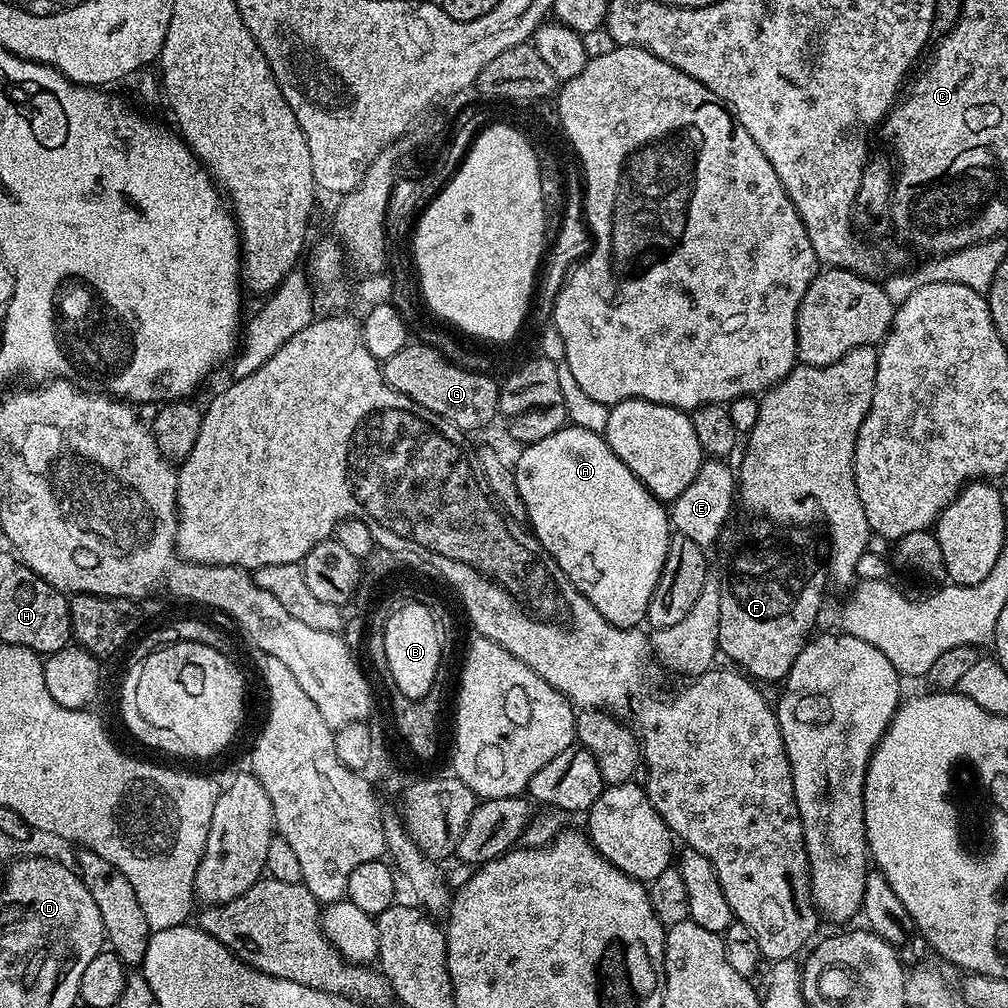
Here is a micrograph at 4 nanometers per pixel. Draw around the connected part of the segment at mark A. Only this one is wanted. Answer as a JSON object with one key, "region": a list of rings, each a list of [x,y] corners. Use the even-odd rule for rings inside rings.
{"region":[[[565,426],[554,434],[521,447],[519,450],[521,451],[520,457],[517,458],[516,462],[514,461],[514,471],[517,478],[518,494],[521,495],[528,515],[527,523],[536,531],[537,541],[535,540],[535,543],[547,555],[552,556],[554,562],[558,562],[558,566],[562,566],[566,578],[570,578],[572,585],[590,601],[594,610],[598,610],[598,614],[602,614],[602,618],[606,618],[606,622],[619,628],[636,628],[640,626],[640,623],[643,625],[648,614],[648,603],[654,594],[654,586],[658,586],[658,578],[662,574],[662,566],[666,562],[666,550],[670,539],[669,509],[657,500],[654,494],[650,494],[650,490],[646,490],[644,483],[620,461],[618,454],[614,454],[614,450],[610,450],[610,446],[599,432],[582,430],[575,426]]]}

